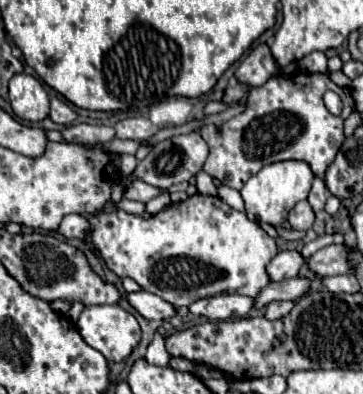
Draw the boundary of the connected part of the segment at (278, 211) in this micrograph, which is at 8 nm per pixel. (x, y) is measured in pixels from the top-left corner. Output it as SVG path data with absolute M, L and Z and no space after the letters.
M278 161L262 167L256 175L248 179L248 183L240 189L240 195L246 203L246 215L250 221L264 221L268 225L280 225L286 217L288 211L302 199L308 197L310 185L312 185L314 173L310 171L308 163L302 161Z

